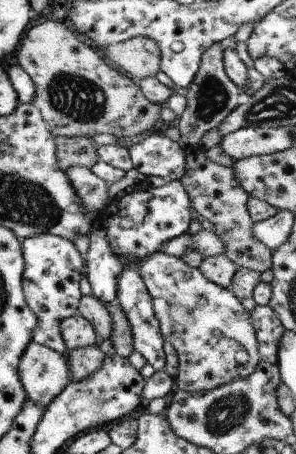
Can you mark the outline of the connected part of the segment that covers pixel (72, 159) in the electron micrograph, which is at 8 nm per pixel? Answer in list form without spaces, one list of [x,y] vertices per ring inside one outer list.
[[[56,136],[56,160],[58,168],[66,172],[68,168],[87,167],[98,163],[98,146],[92,137],[67,138]]]

